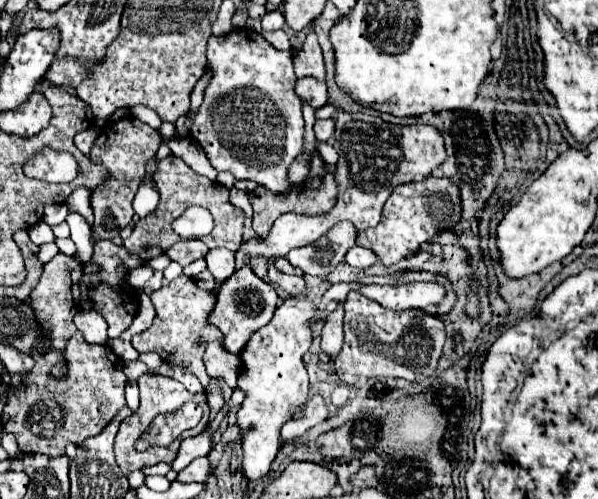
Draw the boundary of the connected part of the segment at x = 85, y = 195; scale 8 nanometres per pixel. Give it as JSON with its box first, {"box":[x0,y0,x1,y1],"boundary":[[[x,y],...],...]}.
{"box":[66,189,94,227],"boundary":[[[76,189],[68,199],[66,199],[66,207],[68,211],[80,213],[88,225],[92,227],[94,223],[94,215],[92,215],[92,207],[90,207],[90,191],[88,189]]]}

